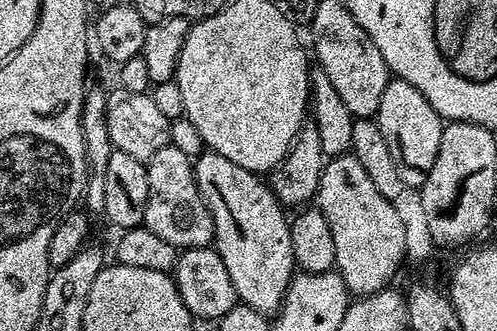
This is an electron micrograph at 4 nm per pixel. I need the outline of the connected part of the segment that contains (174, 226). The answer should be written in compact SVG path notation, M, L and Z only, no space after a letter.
M172 144L155 152L147 159L147 208L144 225L155 236L167 240L167 244L176 246L178 251L203 249L214 241L213 217L197 187L197 178L193 174L195 162Z

